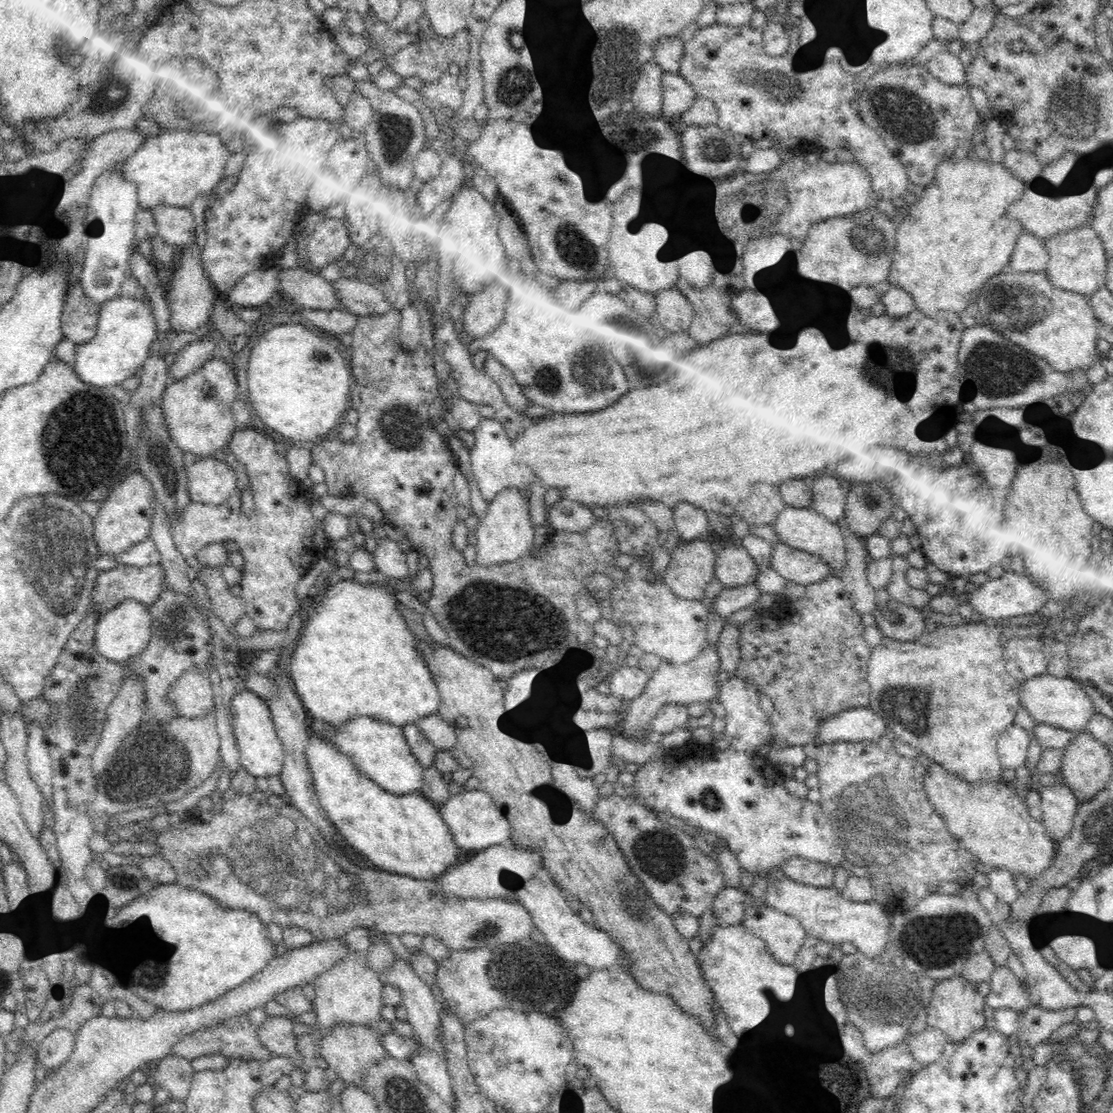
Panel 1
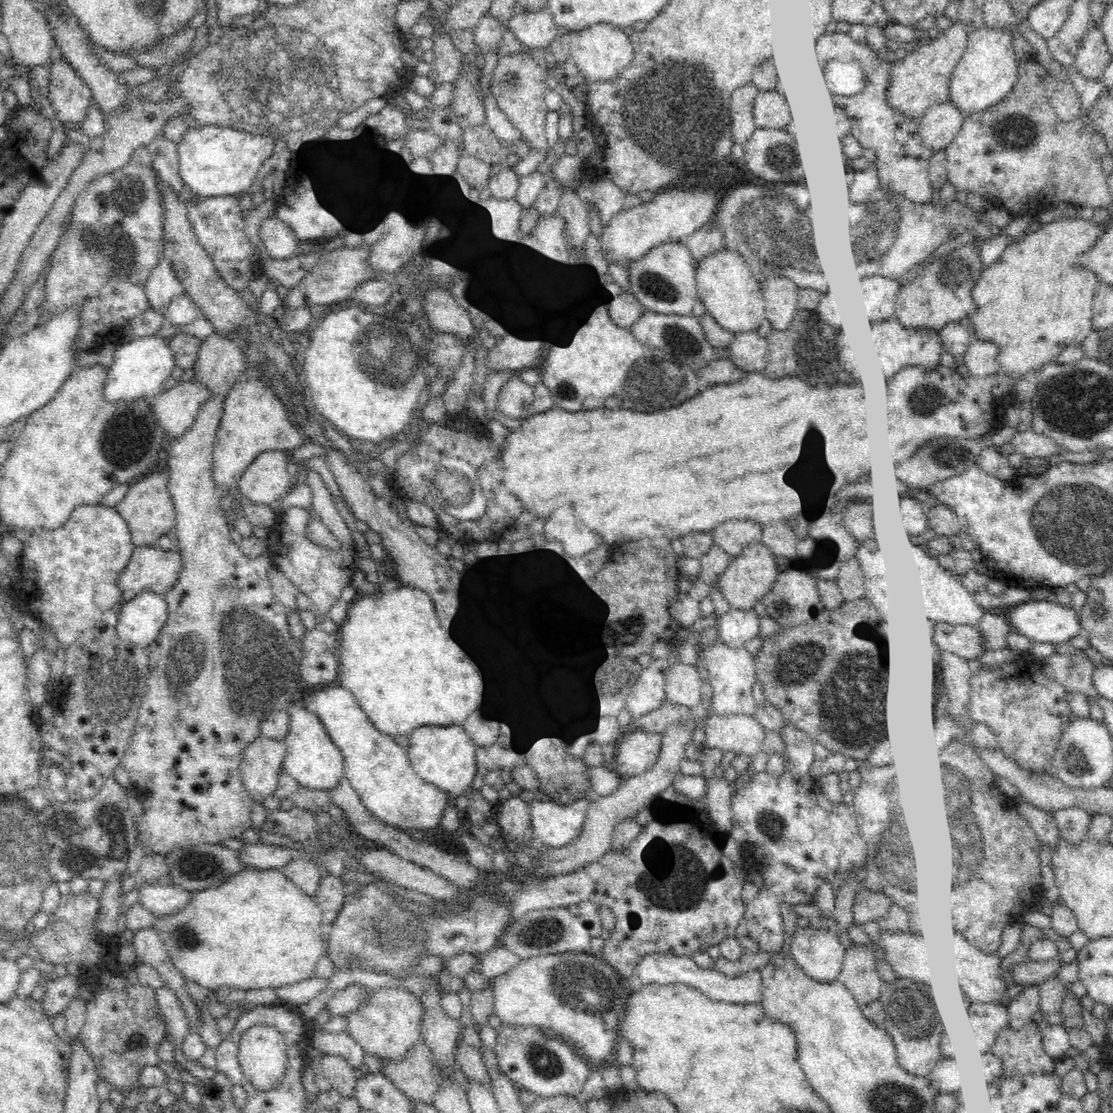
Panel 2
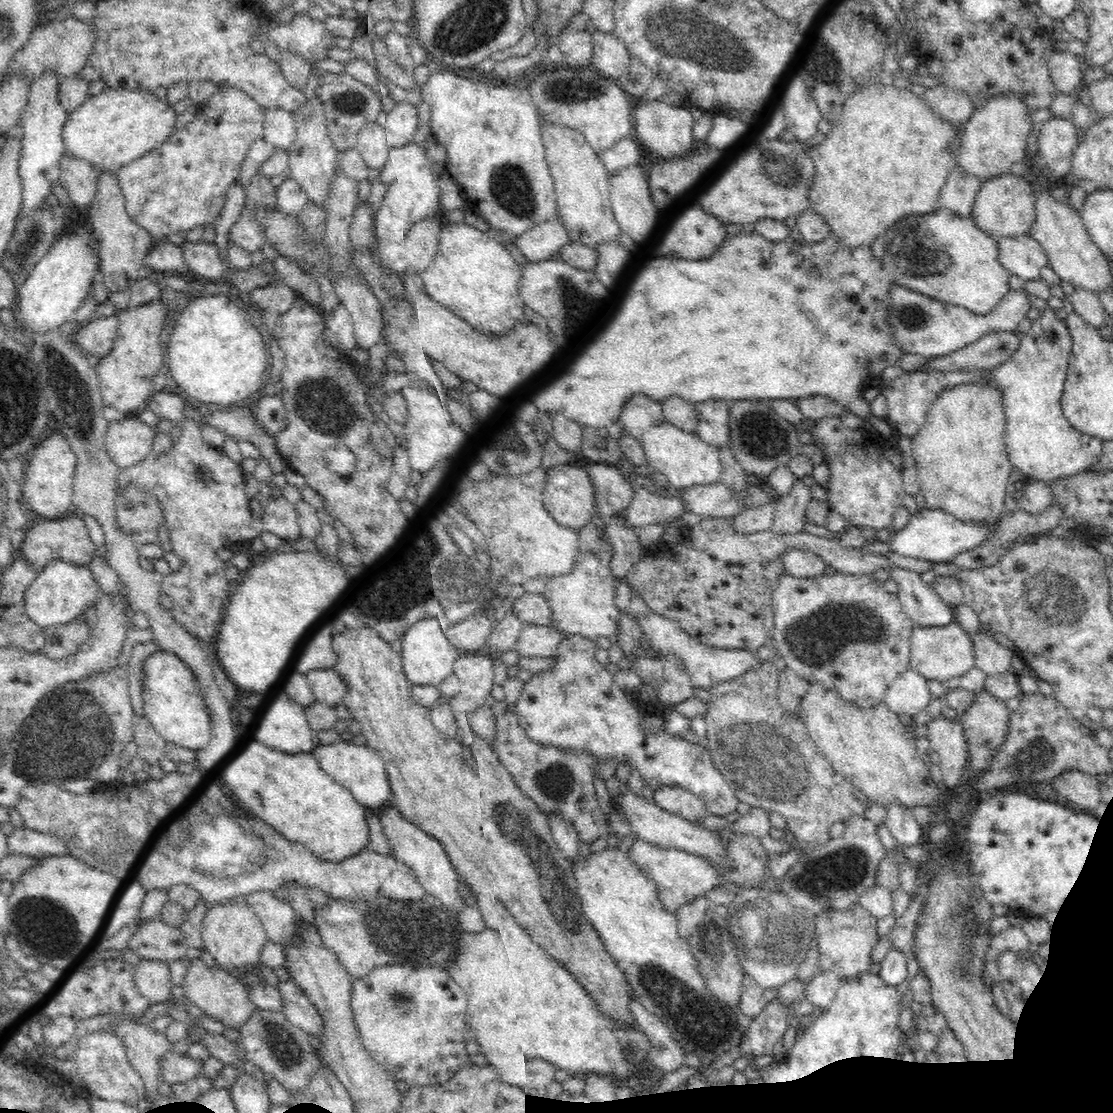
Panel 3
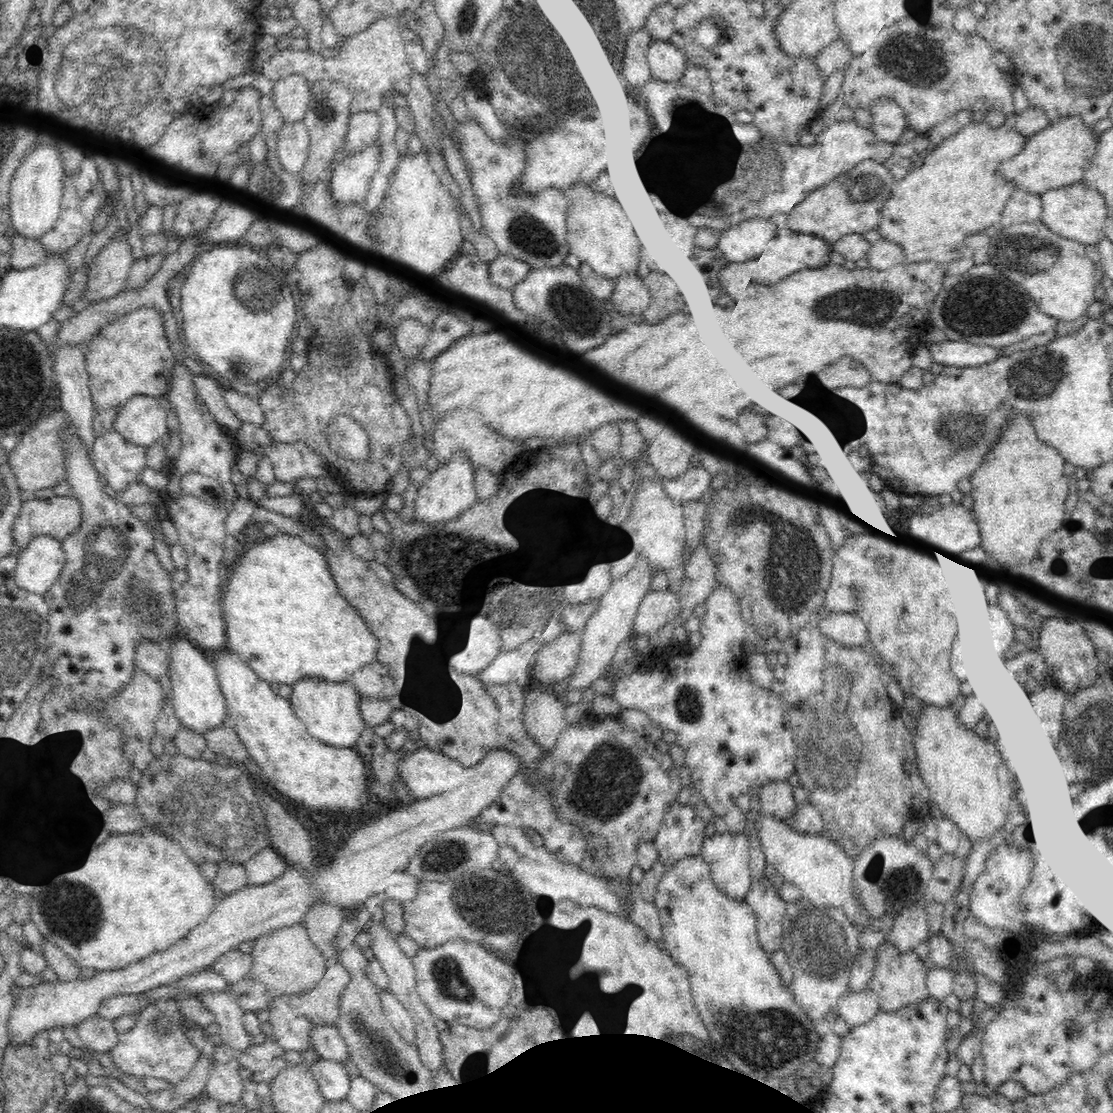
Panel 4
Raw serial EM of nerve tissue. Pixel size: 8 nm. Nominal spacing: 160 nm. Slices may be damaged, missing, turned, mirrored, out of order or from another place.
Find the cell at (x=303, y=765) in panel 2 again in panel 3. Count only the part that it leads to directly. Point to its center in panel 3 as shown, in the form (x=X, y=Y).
(x=174, y=706)

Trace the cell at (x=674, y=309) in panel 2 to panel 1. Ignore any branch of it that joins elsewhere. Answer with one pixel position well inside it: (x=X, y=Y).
(x=552, y=190)

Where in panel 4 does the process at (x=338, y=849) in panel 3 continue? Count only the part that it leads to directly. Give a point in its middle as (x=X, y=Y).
(x=325, y=778)

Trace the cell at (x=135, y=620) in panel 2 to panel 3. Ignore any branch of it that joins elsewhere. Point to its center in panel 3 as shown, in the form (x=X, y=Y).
(x=59, y=595)

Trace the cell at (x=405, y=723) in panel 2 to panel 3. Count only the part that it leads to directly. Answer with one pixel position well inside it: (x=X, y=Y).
(x=295, y=626)

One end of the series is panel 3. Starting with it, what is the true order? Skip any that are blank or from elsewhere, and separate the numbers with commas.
3, 1, 4, 2

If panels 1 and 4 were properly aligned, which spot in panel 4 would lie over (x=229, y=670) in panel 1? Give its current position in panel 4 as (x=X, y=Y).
(x=162, y=603)

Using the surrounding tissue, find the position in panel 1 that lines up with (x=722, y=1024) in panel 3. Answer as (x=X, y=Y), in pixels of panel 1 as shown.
(x=829, y=1079)

